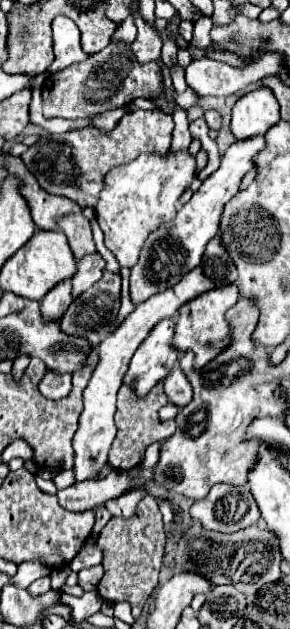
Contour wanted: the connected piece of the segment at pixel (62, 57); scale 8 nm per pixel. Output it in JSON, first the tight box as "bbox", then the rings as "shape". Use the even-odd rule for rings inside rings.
{"bbox":[48,16,90,72],"shape":[[[58,16],[52,22],[52,30],[54,30],[54,54],[56,54],[56,60],[48,68],[50,72],[64,70],[70,64],[82,62],[82,60],[86,60],[90,56],[90,54],[86,54],[82,50],[82,46],[80,46],[80,30],[70,18]]]}

